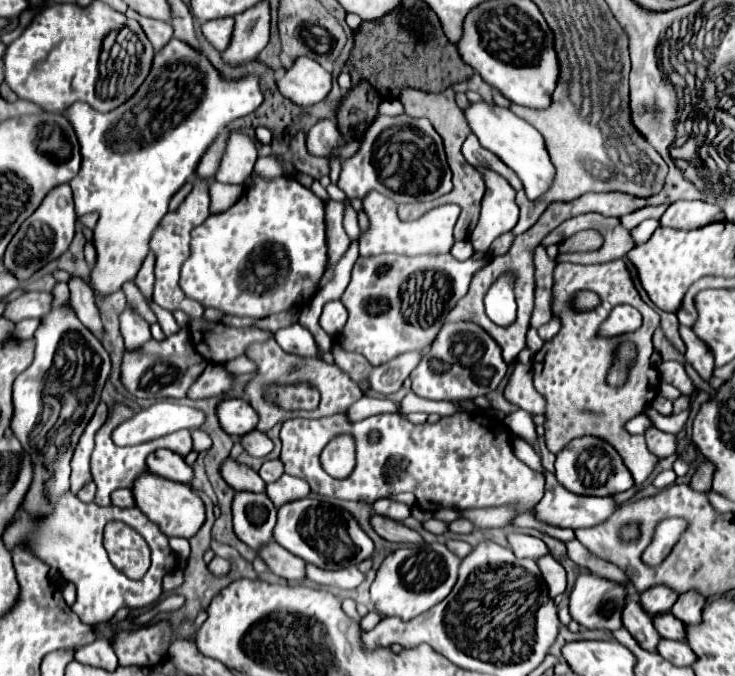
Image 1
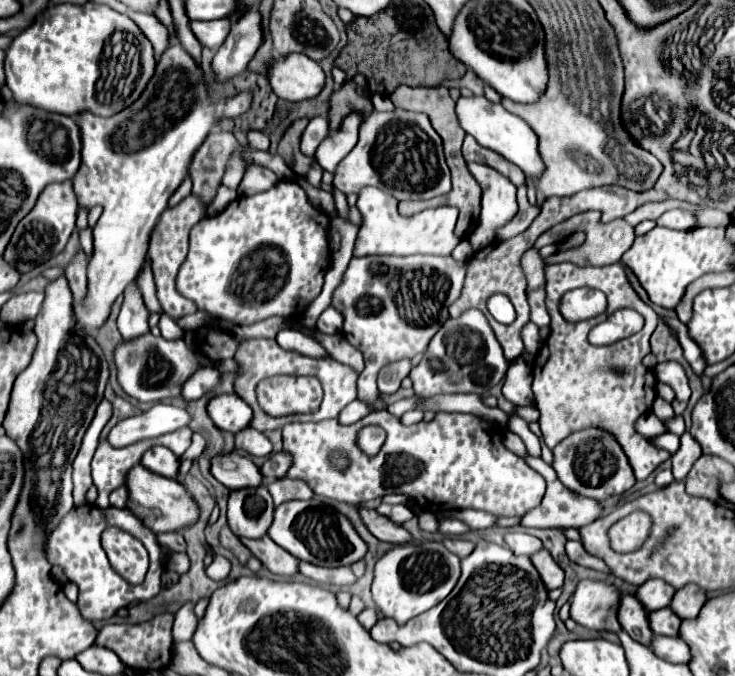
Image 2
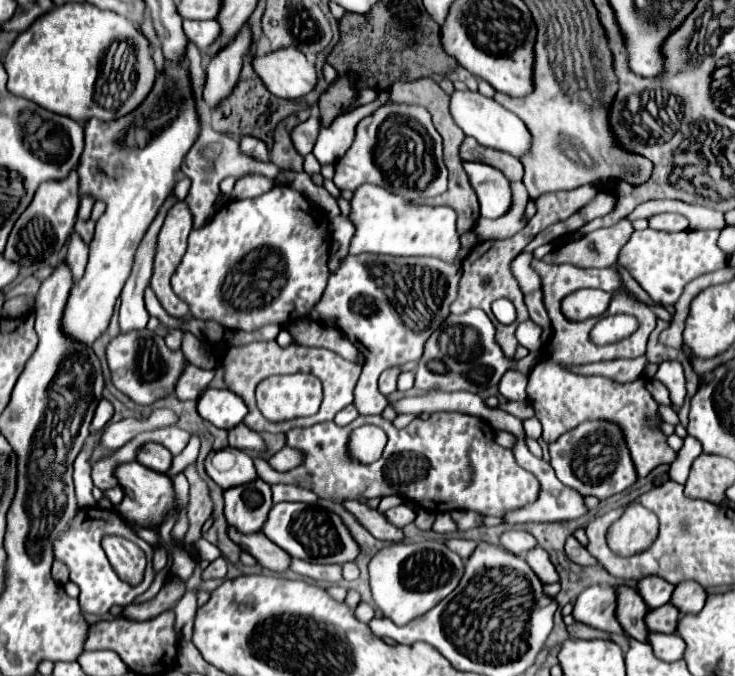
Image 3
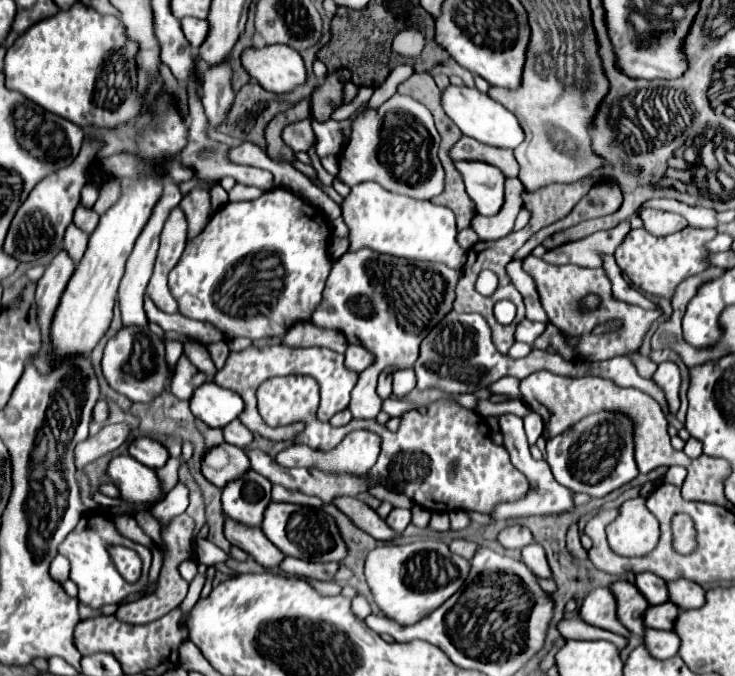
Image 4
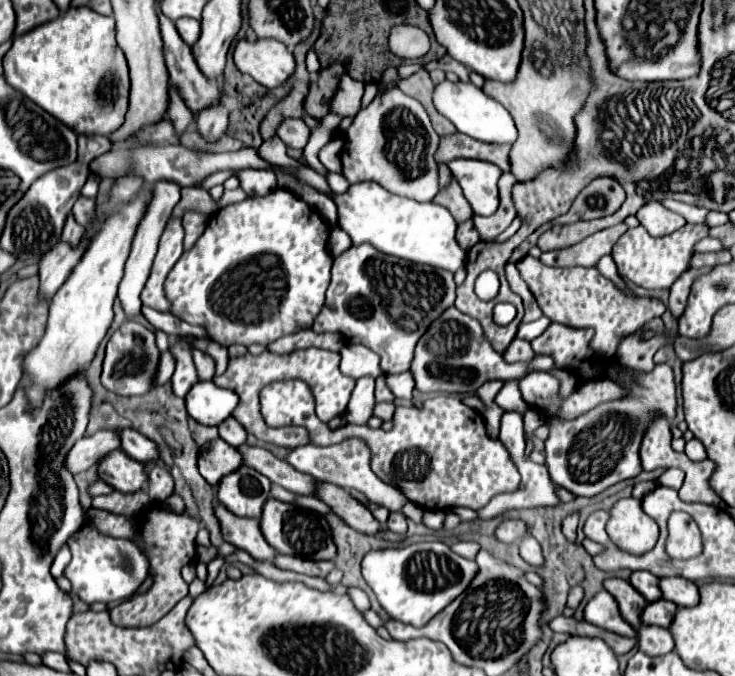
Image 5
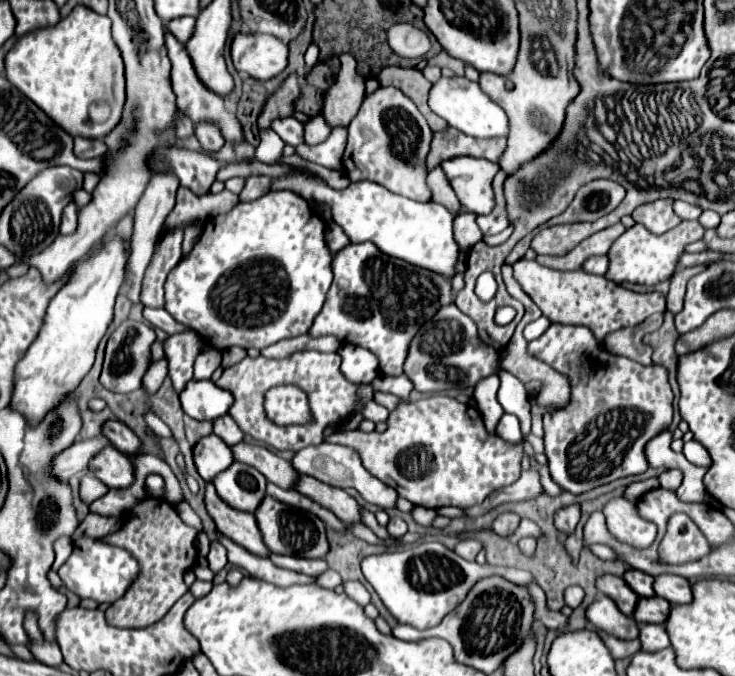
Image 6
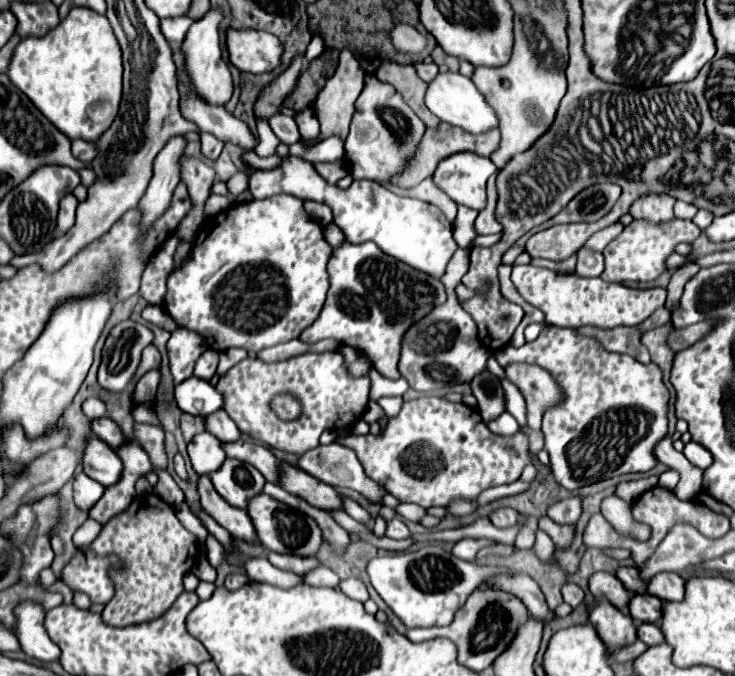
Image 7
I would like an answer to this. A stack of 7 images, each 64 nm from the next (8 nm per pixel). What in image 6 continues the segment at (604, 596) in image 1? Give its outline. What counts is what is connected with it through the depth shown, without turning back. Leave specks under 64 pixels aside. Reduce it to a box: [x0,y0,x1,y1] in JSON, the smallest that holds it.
[586,594,638,640]

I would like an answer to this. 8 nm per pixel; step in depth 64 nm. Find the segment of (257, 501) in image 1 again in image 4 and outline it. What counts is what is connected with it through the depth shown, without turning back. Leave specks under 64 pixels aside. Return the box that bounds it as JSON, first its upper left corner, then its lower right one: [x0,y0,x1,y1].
[222,470,272,526]

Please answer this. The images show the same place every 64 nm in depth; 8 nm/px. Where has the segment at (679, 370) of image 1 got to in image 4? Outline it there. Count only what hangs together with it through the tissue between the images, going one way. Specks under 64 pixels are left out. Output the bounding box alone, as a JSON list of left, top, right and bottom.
[654,362,680,414]

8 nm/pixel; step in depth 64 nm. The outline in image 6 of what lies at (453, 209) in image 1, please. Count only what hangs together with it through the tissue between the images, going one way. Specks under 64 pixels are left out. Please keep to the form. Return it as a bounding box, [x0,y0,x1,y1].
[272,170,460,278]

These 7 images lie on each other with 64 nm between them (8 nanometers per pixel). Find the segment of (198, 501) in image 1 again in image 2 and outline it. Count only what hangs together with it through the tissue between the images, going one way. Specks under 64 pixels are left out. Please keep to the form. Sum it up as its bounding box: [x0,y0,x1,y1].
[126,464,200,532]

